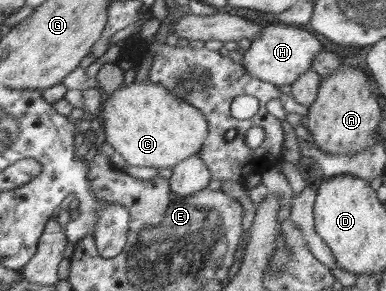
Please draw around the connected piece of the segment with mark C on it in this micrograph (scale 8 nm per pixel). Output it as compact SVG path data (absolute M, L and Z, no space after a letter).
M149 80L131 82L127 86L119 86L102 101L98 117L102 120L105 141L129 166L151 166L151 168L171 168L177 162L191 155L197 155L207 134L205 117L190 104L173 96L163 86L155 86Z

